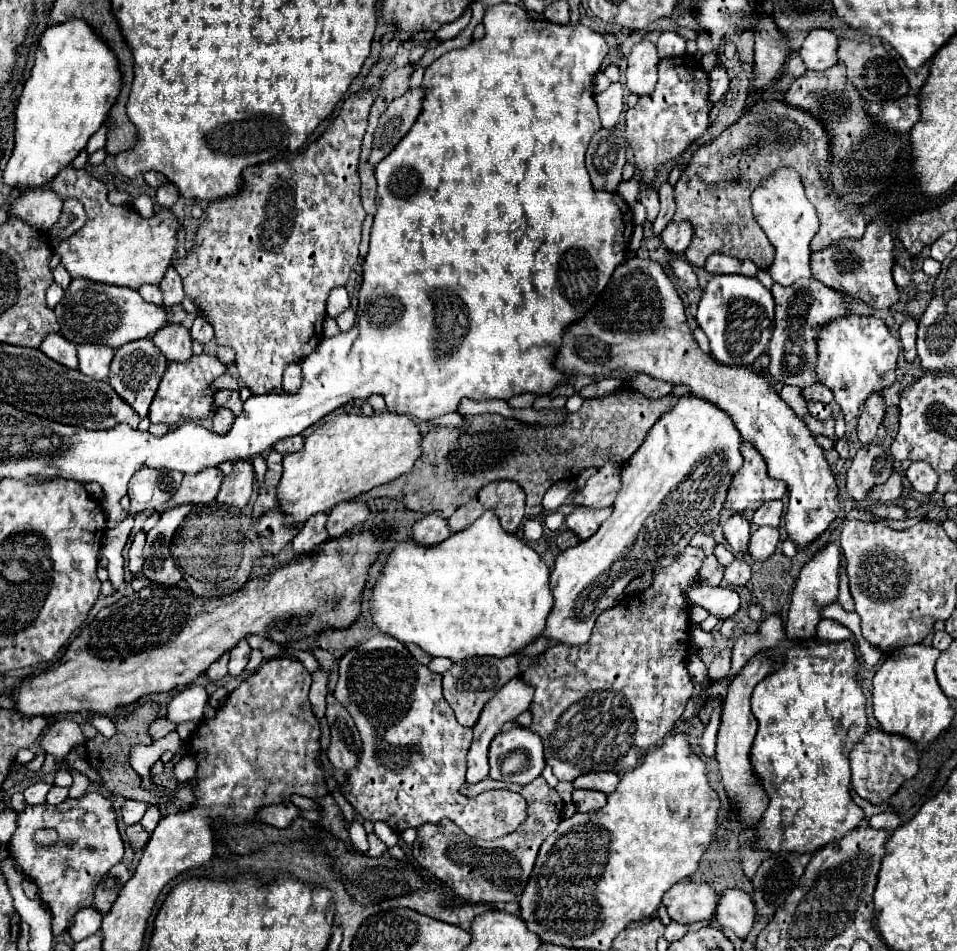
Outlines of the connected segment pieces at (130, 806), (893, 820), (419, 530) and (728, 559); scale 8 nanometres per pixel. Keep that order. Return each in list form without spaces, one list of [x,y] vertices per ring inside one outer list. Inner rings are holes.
[[[127,800],[127,802],[123,804],[123,808],[121,808],[121,818],[123,818],[123,822],[125,822],[127,826],[133,826],[133,824],[137,824],[137,822],[143,818],[145,810],[147,810],[147,804],[145,804],[145,802]]]
[[[887,810],[887,812],[881,812],[881,814],[871,816],[869,824],[871,824],[871,828],[875,828],[875,830],[887,830],[887,832],[893,832],[893,830],[899,826],[899,816],[897,816],[895,812]]]
[[[437,512],[427,514],[425,518],[417,520],[413,526],[413,540],[419,544],[439,544],[451,536],[447,518]]]
[[[717,544],[713,552],[715,552],[715,558],[717,558],[717,562],[719,562],[721,566],[729,566],[729,564],[735,560],[733,552],[731,552],[731,550],[727,550],[723,544]]]

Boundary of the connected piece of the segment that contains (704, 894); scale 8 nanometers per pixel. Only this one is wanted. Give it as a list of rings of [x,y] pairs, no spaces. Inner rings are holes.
[[[679,882],[663,896],[671,920],[679,924],[713,920],[717,902],[719,892],[707,882]]]

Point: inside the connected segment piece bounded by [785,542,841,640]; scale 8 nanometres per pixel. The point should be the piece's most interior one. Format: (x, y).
(817, 586)

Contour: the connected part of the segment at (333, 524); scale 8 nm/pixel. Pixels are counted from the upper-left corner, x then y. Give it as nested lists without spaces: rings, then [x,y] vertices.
[[[339,502],[333,506],[327,520],[327,532],[331,538],[339,538],[369,518],[371,510],[365,502]]]

